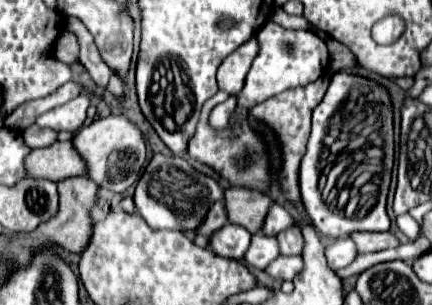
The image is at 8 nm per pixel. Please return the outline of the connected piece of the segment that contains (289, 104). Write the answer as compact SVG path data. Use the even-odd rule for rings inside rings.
M323 75L319 77L317 81L305 85L305 87L297 87L297 89L289 89L285 93L279 93L259 105L255 105L253 109L249 109L249 113L259 119L259 121L265 121L267 125L271 125L281 141L281 149L283 149L283 189L285 189L285 195L299 207L301 215L305 217L305 211L303 211L303 205L301 205L301 199L299 199L299 183L297 183L297 169L299 169L299 161L305 153L305 145L307 145L307 137L309 137L309 131L311 131L311 113L313 109L321 103L325 91L327 91L327 85L329 85L329 77Z

